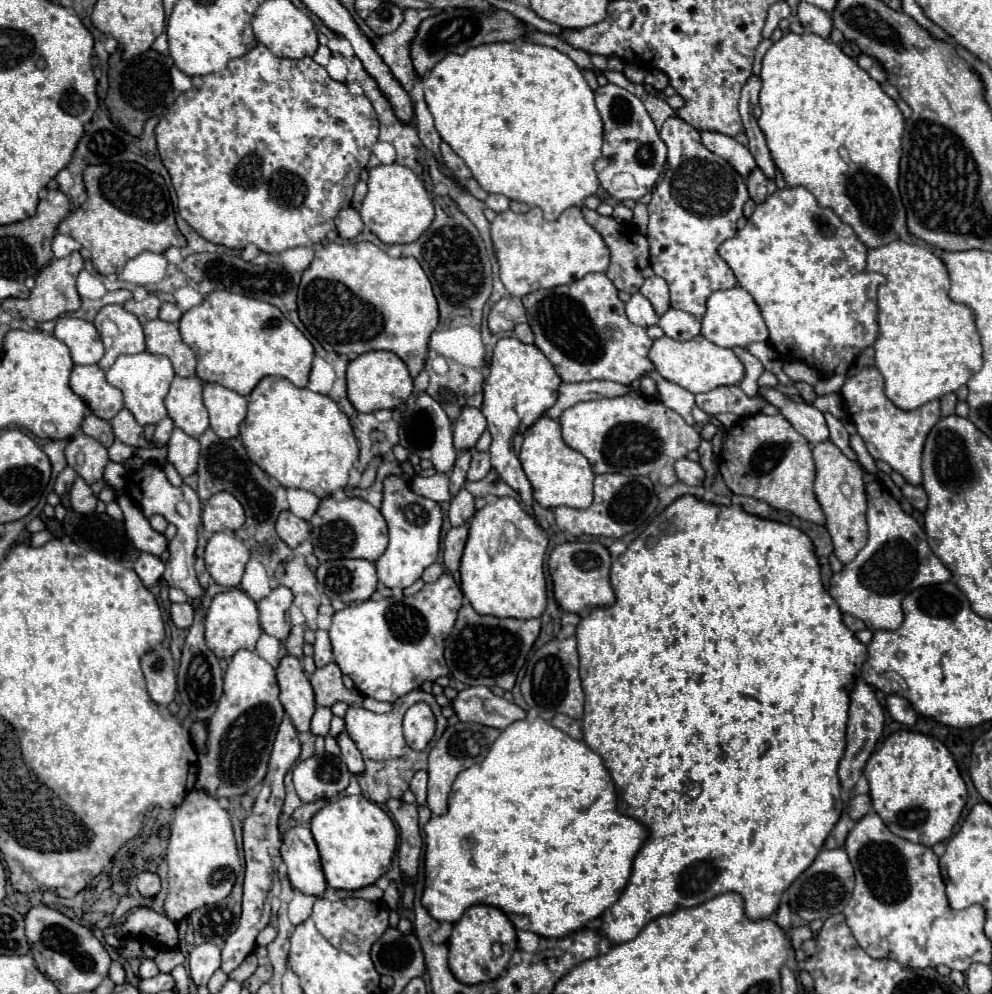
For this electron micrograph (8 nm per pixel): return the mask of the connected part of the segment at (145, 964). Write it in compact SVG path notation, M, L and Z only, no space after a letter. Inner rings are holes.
M151 958L143 960L141 966L139 966L139 978L153 978L159 974L159 968L155 966L155 962Z

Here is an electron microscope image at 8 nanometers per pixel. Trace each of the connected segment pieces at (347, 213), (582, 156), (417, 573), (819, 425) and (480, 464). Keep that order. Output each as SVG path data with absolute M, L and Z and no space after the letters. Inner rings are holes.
M355 208L341 210L337 214L337 218L335 218L335 224L337 224L339 236L345 238L345 240L355 238L363 230L363 220L361 220L361 216L359 216L359 212Z
M527 40L495 42L469 48L465 54L445 56L421 82L439 136L463 158L483 190L539 206L549 222L597 192L599 178L593 166L601 156L603 122L595 108L593 90L569 56Z
M399 476L385 478L385 500L381 514L389 526L389 546L385 554L377 560L377 576L387 588L407 588L421 578L421 574L437 560L439 554L439 534L441 534L441 508L437 502L417 496L411 492L409 484Z
M759 388L759 394L769 400L769 404L777 406L781 414L793 424L793 428L803 434L811 444L819 444L829 440L829 428L825 424L823 412L809 404L795 404L785 394L775 388Z
M473 452L473 458L471 458L471 468L467 472L467 480L475 482L475 480L481 480L487 476L487 472L491 470L491 460L489 460L489 454L487 452Z

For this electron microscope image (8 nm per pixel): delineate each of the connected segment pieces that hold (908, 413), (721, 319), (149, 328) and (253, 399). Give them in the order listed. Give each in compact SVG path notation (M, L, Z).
M875 366L863 368L859 374L845 380L841 396L847 406L847 416L857 426L859 436L865 440L869 454L875 460L887 462L909 484L921 484L921 450L929 428L941 418L939 400L931 400L915 410L901 410L885 396L885 380Z
M735 286L731 290L713 292L707 300L707 312L705 312L701 324L703 324L701 334L709 342L713 342L717 346L725 346L725 348L735 348L735 346L747 348L751 342L765 342L769 338L769 330L765 326L759 306L755 304L753 296L741 286Z
M155 318L155 320L149 320L143 326L143 330L145 330L147 352L167 356L171 360L177 376L193 376L195 374L195 354L181 340L177 324Z
M265 376L249 394L249 414L241 424L239 436L247 448L247 456L281 486L309 490L319 498L327 498L335 490L345 488L349 470L359 458L359 446L351 422L339 406L329 396L321 396L309 388L297 388L281 376Z

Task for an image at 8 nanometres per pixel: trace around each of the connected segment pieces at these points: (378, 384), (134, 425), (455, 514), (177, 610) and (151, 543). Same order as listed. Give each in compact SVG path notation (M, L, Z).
M367 352L357 356L347 368L347 394L359 412L377 412L381 408L397 408L413 394L413 378L405 362L393 352Z
M123 408L113 420L111 420L111 428L115 432L115 436L129 446L137 446L137 448L145 448L147 440L143 436L143 426L135 420L135 416Z
M461 490L461 492L451 500L449 520L451 520L453 526L463 526L465 522L471 520L473 514L475 514L475 498L473 498L467 490Z
M183 602L183 604L173 604L171 606L171 618L175 622L177 628L189 628L193 624L193 618L195 618L195 610L189 602Z
M121 494L117 504L121 506L121 510L125 514L125 530L127 530L127 536L133 540L133 544L143 552L161 556L161 552L167 550L167 546L169 546L169 540L165 538L165 534L151 528L149 520L141 512L141 508L127 494Z

